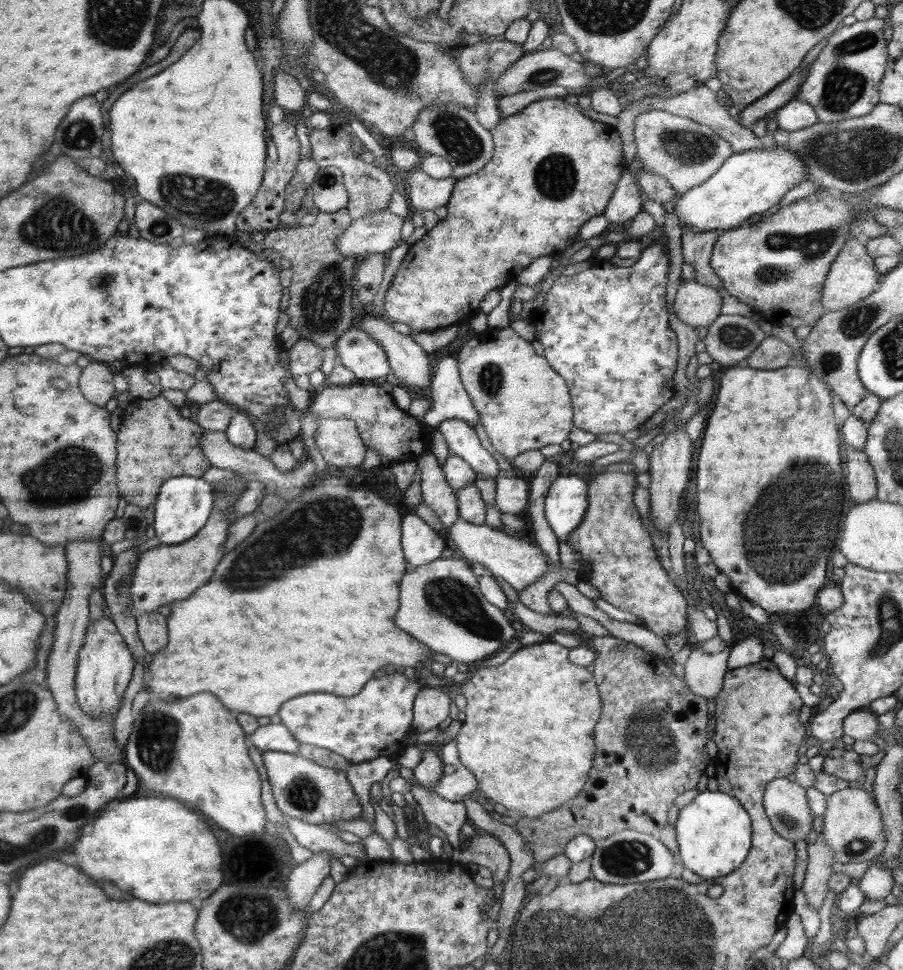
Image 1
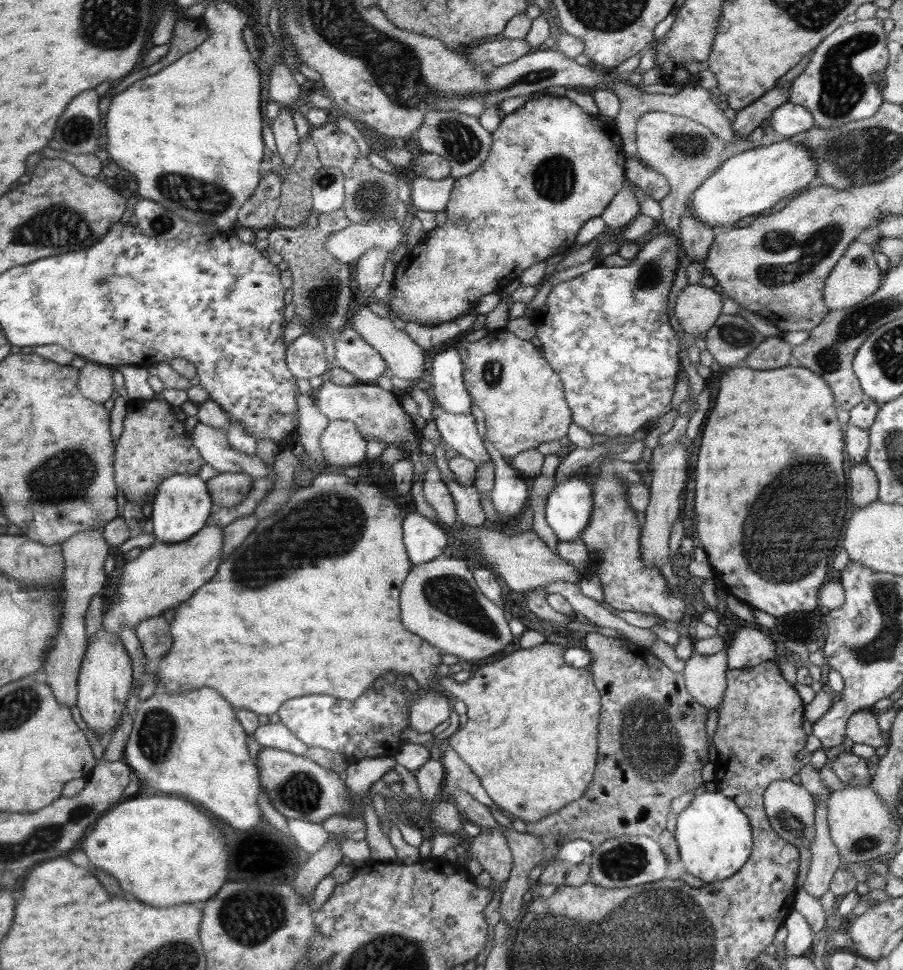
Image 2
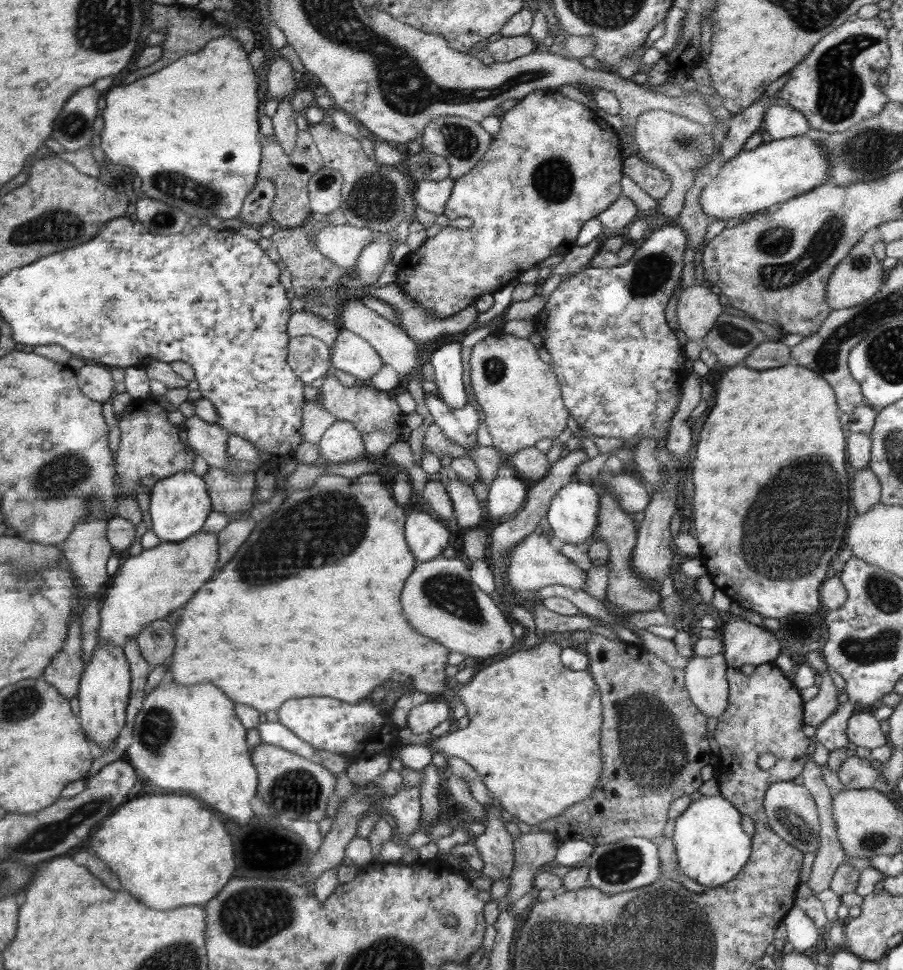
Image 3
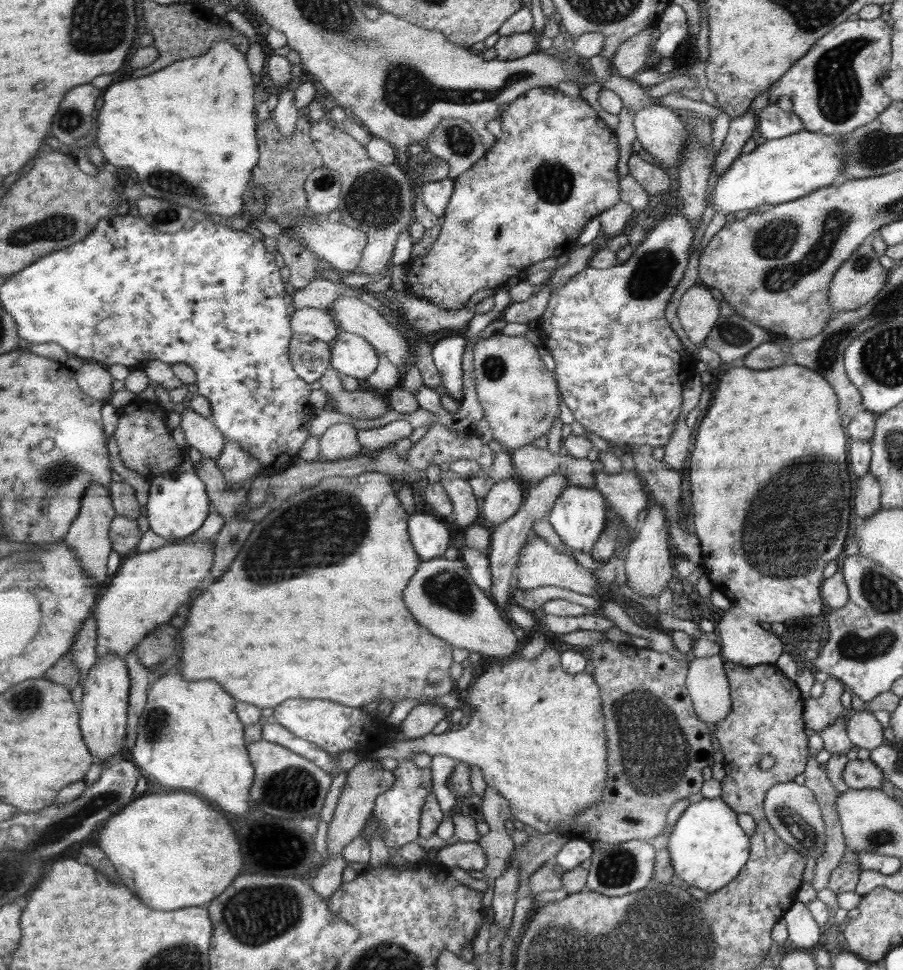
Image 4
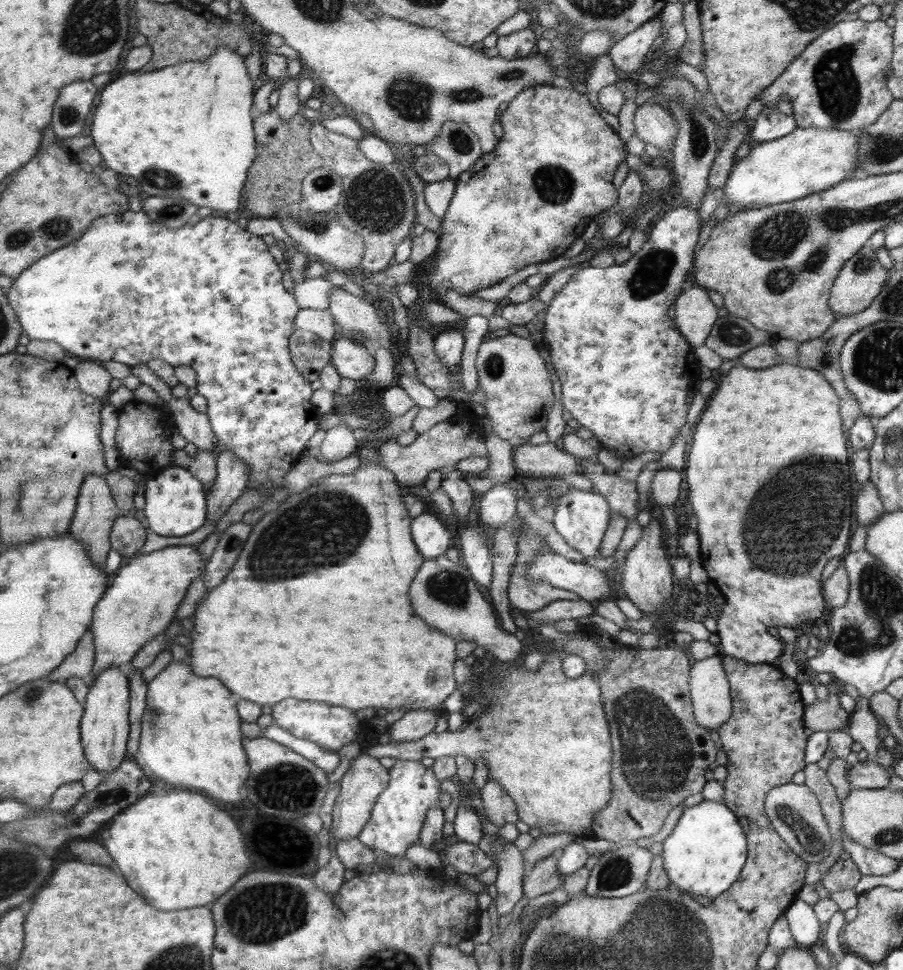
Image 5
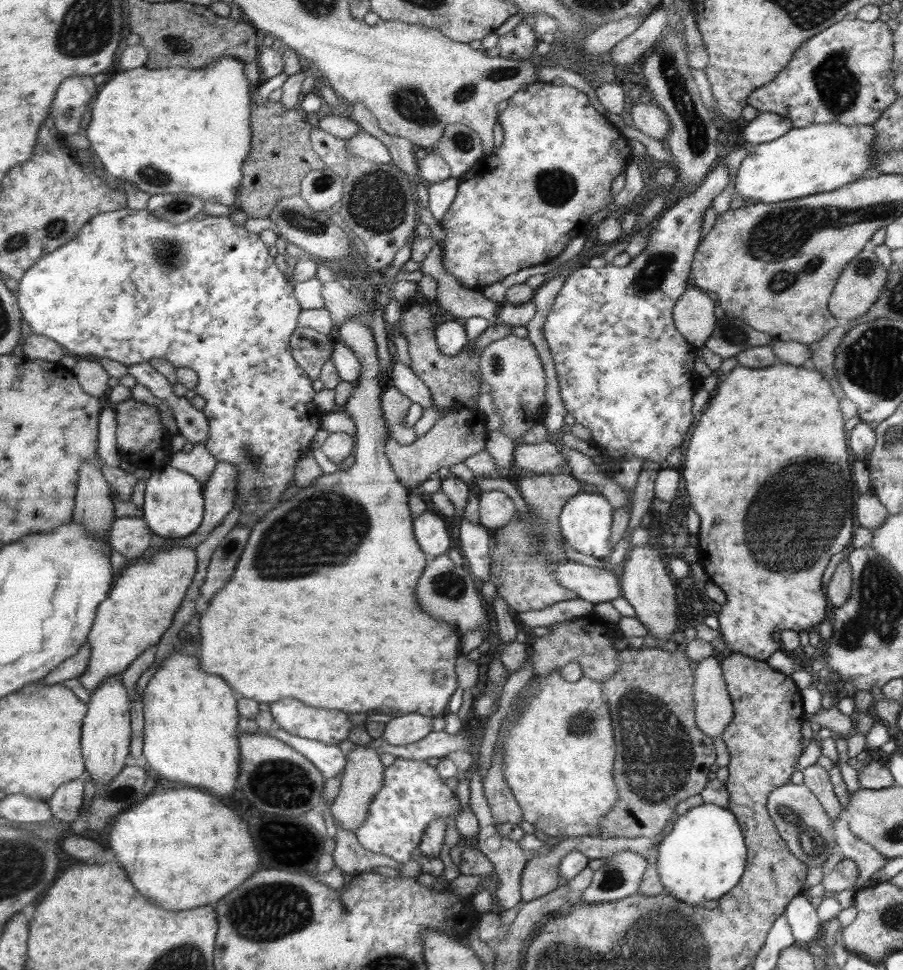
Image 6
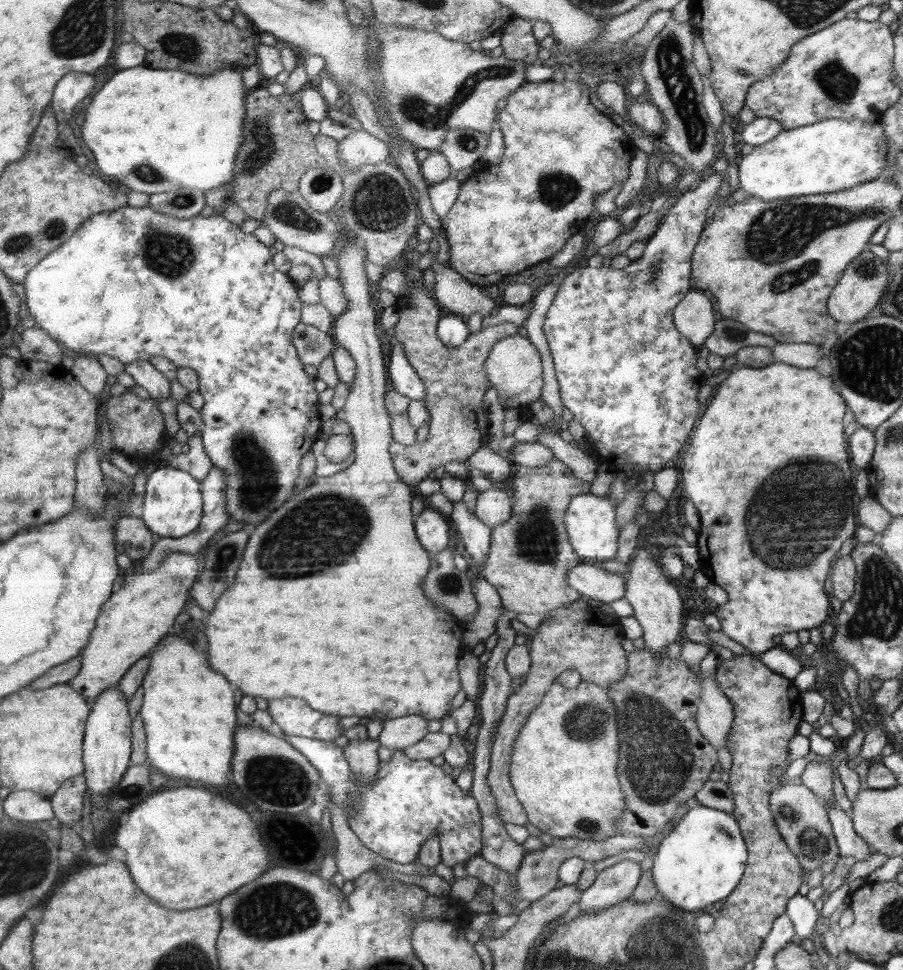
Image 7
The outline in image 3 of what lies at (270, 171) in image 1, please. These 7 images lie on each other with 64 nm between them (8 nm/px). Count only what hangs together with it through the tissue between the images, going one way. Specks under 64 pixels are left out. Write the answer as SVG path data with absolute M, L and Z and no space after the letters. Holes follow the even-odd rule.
M292 98L280 100L271 119L275 139L288 154L293 153L299 131L296 128L296 115L294 115L294 109L292 109ZM271 180L257 182L244 199L239 219L248 226L256 227L272 222L270 208L275 196L276 189Z

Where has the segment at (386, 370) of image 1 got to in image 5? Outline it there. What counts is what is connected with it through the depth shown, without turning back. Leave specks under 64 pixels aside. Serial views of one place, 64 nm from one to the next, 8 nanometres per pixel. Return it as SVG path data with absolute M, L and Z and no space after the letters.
M343 334L332 342L331 363L342 378L360 380L369 377L375 367L370 345L364 346Z

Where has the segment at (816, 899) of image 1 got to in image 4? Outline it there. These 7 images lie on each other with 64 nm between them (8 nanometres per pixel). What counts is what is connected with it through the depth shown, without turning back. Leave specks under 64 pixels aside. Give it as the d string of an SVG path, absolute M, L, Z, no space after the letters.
M809 756L803 775L806 779L804 786L814 794L818 801L824 832L827 836L824 852L816 859L815 877L810 883L818 892L828 888L830 875L840 864L846 852L846 845L840 820L836 814L838 793L815 757Z

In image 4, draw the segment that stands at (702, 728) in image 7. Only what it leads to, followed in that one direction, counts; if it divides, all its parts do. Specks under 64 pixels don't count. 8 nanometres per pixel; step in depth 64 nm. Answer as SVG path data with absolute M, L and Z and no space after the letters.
M721 655L690 657L687 689L695 713L708 724L717 724L731 709L729 680Z

